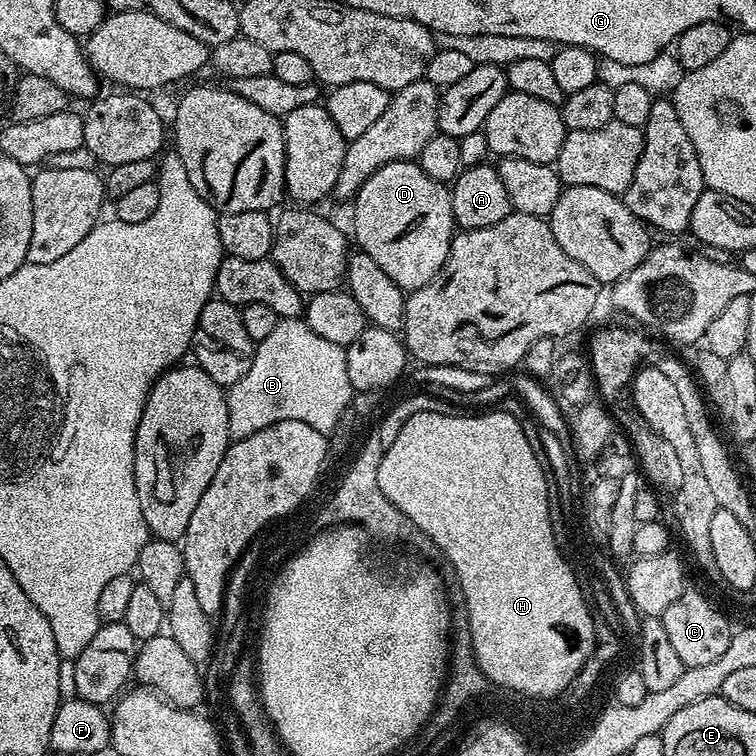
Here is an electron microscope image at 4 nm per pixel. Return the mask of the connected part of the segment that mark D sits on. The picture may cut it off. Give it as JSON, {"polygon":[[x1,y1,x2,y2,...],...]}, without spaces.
{"polygon":[[392,160,382,166,356,191,356,205,352,208,352,228,356,231,359,251,370,254,374,262,399,288,411,290,426,286,444,269,452,245,456,219,452,213,452,193,443,184,430,178,419,163,410,160]]}

